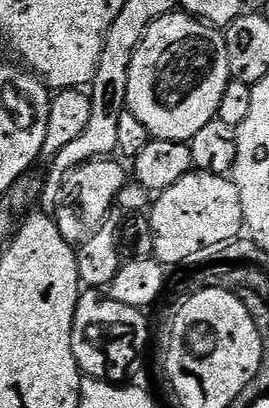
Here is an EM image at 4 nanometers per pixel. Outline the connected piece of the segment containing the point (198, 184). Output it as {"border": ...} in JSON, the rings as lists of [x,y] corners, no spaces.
{"border":[[[184,174],[156,198],[157,203],[147,217],[153,229],[153,257],[166,268],[204,263],[227,243],[236,242],[245,226],[237,184],[224,174]]]}

